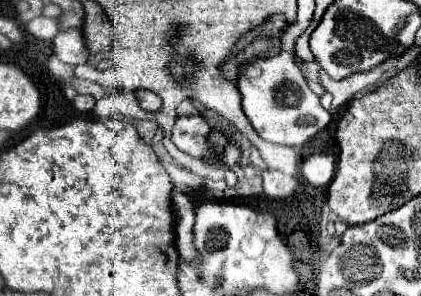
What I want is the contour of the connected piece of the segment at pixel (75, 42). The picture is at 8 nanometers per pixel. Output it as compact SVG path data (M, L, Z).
M77 30L71 32L59 32L53 40L53 50L57 58L65 64L85 64L89 60L89 50L85 46L83 34Z

